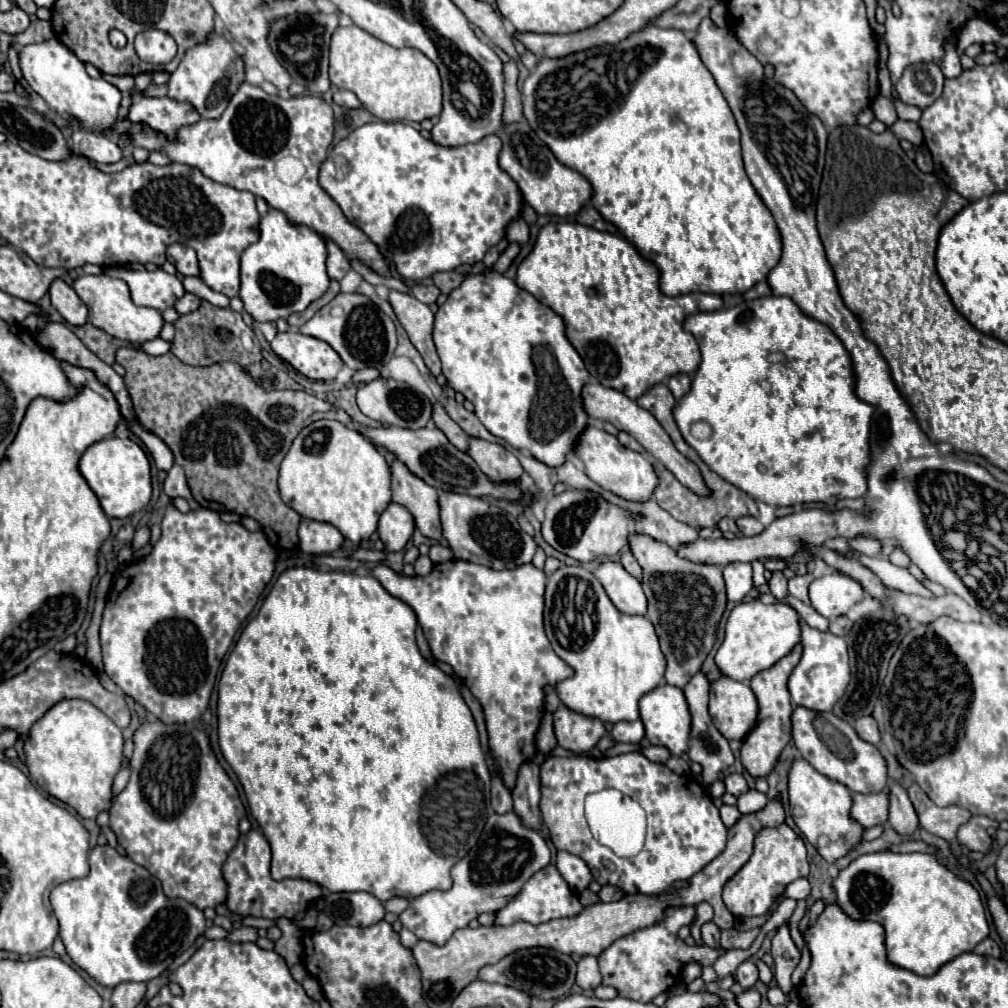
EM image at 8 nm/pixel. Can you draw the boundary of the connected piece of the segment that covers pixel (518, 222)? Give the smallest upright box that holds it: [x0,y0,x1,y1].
[505,217,529,243]

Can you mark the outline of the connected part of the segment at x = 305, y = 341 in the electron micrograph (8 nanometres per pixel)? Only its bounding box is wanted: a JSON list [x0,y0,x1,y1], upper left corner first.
[271,331,343,379]

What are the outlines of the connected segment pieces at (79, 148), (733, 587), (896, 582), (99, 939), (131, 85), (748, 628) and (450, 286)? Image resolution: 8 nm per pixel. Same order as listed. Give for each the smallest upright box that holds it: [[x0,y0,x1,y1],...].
[[71,129,123,163],[723,563,753,601],[847,553,933,597],[51,847,205,987],[101,73,143,95],[715,599,801,681],[433,271,463,295]]

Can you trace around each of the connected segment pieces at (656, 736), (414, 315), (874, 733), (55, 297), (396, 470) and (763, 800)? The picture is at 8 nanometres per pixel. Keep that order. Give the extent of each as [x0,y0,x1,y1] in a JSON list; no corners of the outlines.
[[639,685,691,755],[387,291,441,375],[853,717,881,745],[49,279,87,325],[391,461,445,545],[737,789,769,815]]

